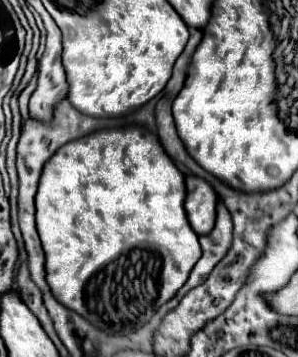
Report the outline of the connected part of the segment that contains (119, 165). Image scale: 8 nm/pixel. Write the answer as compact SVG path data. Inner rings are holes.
M131 124L125 128L105 128L105 130L99 130L95 134L81 136L81 140L65 144L65 148L59 148L43 168L37 198L35 198L37 232L41 236L45 258L47 258L47 262L45 262L47 282L49 282L53 294L57 296L57 300L61 300L61 304L73 308L81 316L87 314L87 320L91 324L95 324L101 330L107 330L109 334L127 334L131 330L135 332L137 328L141 328L155 314L155 310L161 304L165 304L167 300L171 300L175 296L175 292L185 284L185 280L189 278L189 272L193 270L193 266L201 258L201 246L199 246L197 234L193 232L191 224L187 222L183 202L185 202L185 176L175 166L175 162L169 158L163 144L159 142L159 138L151 130L147 130L145 126Z

